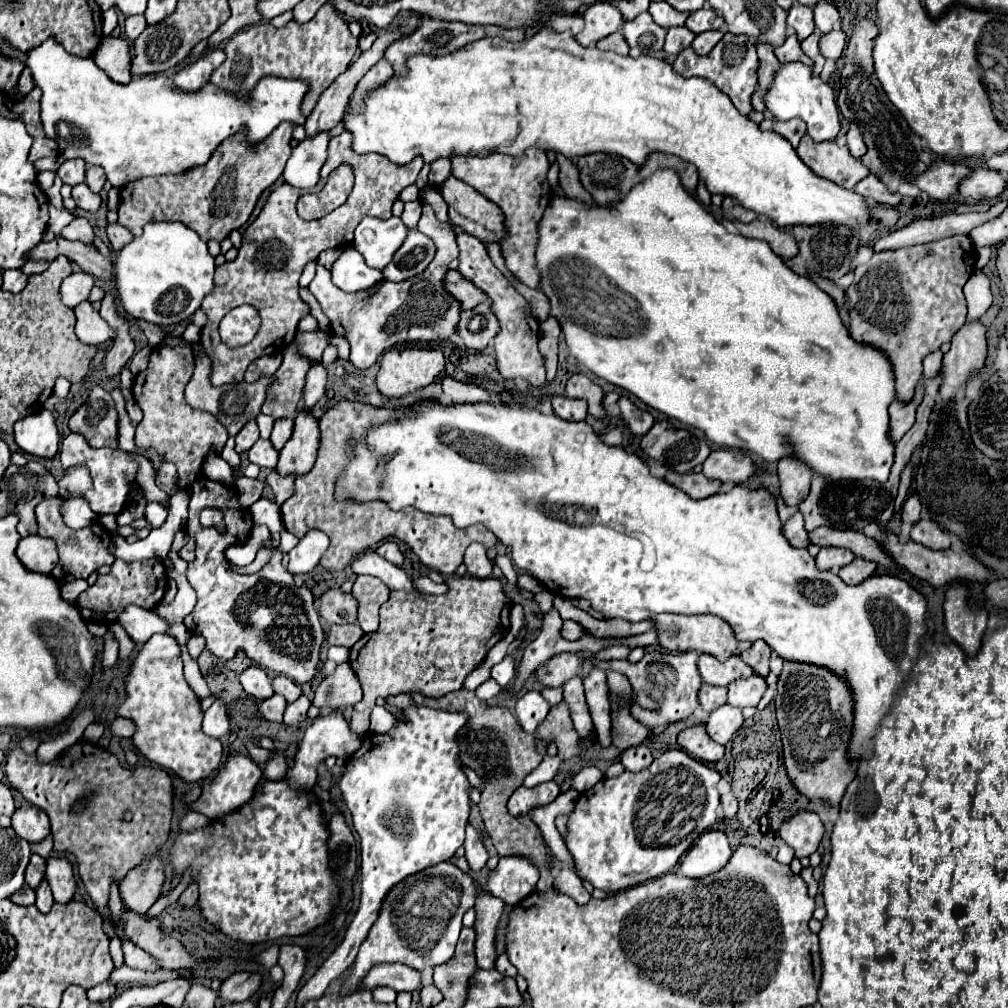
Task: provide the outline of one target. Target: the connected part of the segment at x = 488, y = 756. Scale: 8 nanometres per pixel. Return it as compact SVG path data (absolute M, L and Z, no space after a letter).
M462 689L448 693L440 699L428 699L420 693L400 693L386 699L386 705L406 709L412 703L426 705L434 709L446 709L446 711L462 711L470 717L470 723L458 733L458 745L460 745L460 759L466 767L480 773L480 777L486 779L486 789L482 791L480 799L480 817L484 821L484 827L488 835L492 837L492 843L500 857L528 857L539 869L540 877L536 885L538 891L546 891L553 888L554 876L551 873L550 862L547 858L546 843L542 839L540 829L528 819L528 817L512 817L508 813L508 799L510 795L522 785L528 773L532 773L540 763L542 755L536 749L536 741L532 735L528 735L516 721L516 717L502 705L488 705L486 701L480 701L474 691Z

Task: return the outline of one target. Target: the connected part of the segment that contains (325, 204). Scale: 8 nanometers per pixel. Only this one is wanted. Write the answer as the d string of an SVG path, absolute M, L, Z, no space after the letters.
M342 165L338 169L334 169L324 185L322 191L318 193L306 193L300 197L298 201L298 215L302 219L320 219L326 213L334 211L336 207L340 207L354 183L354 175L350 165Z

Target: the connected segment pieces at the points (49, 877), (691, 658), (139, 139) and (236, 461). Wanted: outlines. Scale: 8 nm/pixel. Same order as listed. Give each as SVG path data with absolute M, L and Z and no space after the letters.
M48 859L46 881L52 887L56 903L70 903L76 893L76 879L72 865L66 859Z
M648 651L638 663L628 663L628 661L610 661L604 669L614 669L614 671L624 671L624 675L628 677L630 685L636 689L636 691L660 691L660 695L654 695L652 697L660 703L660 711L646 711L638 705L632 707L632 715L644 723L648 729L656 729L656 727L666 727L670 723L676 723L676 721L682 721L686 717L692 715L692 711L698 707L698 689L702 685L702 679L700 679L700 673L698 673L698 667L696 667L696 661L698 661L698 653L680 653L680 655L674 655L674 653L666 653L666 651Z
M48 39L40 47L32 49L26 57L26 67L32 71L34 83L42 89L40 103L46 135L58 143L60 153L66 159L80 157L90 165L102 167L112 187L124 187L126 183L148 175L178 175L192 167L204 165L222 141L240 133L244 135L246 143L254 147L264 141L282 121L302 125L306 117L302 115L300 105L310 89L308 81L284 77L264 77L254 89L248 91L246 97L224 91L212 83L206 83L202 91L186 93L178 87L174 89L174 81L164 75L138 77L128 85L120 85L108 79L108 75L96 67L92 57L82 59L70 55L54 39Z
M230 437L230 439L226 441L226 445L224 445L224 449L222 449L220 455L226 459L228 465L232 465L234 471L240 469L240 457L238 457L238 453L234 451L234 437Z

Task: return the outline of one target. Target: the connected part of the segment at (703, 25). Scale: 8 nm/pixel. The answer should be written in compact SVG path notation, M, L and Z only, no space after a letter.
M704 7L704 9L698 9L694 13L690 13L688 21L686 21L686 27L692 31L692 33L704 33L704 31L710 31L710 29L720 29L724 25L724 19L716 15L716 11Z

